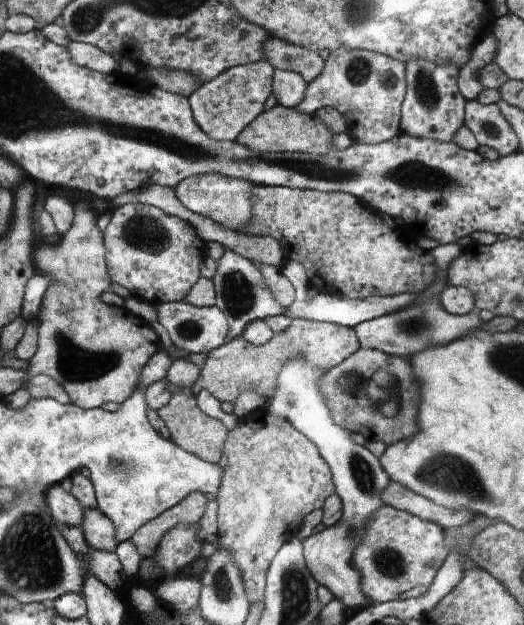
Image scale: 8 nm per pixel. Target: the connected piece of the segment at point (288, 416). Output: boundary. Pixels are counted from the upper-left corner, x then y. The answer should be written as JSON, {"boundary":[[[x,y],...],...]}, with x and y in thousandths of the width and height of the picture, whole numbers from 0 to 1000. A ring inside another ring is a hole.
{"boundary":[[[567,566],[532,595],[529,630],[508,643],[504,653],[525,669],[552,672],[576,698],[601,710],[616,736],[630,746],[639,782],[655,806],[655,829],[649,835],[576,864],[584,912],[607,936],[620,938],[658,971],[693,973],[704,971],[708,957],[693,941],[691,917],[677,909],[676,882],[693,869],[716,819],[737,808],[729,792],[746,770],[729,749],[727,738],[697,714],[685,714],[674,706],[672,691],[637,667],[630,637],[613,624],[624,595],[632,595],[632,589],[613,589],[597,576],[586,576],[586,570]]]}

